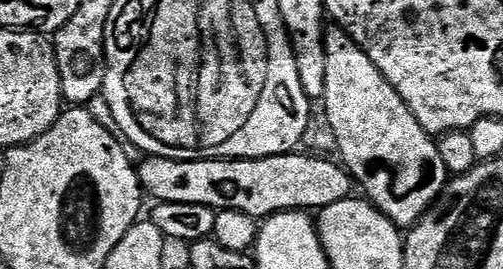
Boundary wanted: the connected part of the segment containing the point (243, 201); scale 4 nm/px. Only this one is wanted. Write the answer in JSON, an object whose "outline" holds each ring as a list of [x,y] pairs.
{"outline":[[[291,152],[277,154],[267,158],[205,158],[195,162],[181,162],[171,158],[145,159],[143,166],[137,167],[138,178],[143,191],[154,197],[155,203],[175,202],[176,204],[204,204],[214,211],[235,210],[244,212],[256,220],[271,218],[274,214],[283,214],[285,210],[317,212],[328,208],[328,204],[340,204],[340,200],[351,197],[356,183],[350,177],[350,171],[337,161],[329,162],[326,158],[317,158],[314,154]]]}

